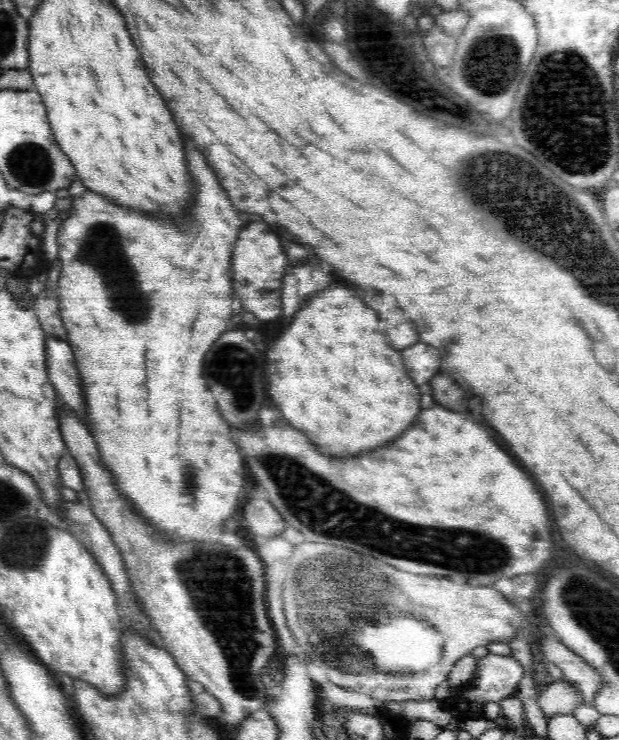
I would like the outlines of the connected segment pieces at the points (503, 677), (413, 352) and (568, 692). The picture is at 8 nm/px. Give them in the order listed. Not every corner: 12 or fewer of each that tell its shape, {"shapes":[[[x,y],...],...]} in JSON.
{"shapes":[[[488,653],[444,710],[474,716],[515,694],[524,669],[511,654]],[[418,342],[402,360],[416,384],[430,382],[440,368],[440,352]],[[554,680],[537,702],[548,720],[584,703],[574,685]]]}

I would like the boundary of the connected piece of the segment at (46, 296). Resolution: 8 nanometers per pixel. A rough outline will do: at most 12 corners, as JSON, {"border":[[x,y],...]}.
{"border":[[48,287],[31,308],[47,336],[67,342],[57,296]]}

